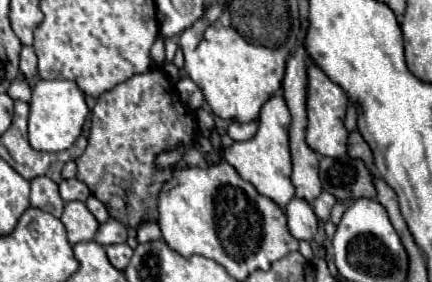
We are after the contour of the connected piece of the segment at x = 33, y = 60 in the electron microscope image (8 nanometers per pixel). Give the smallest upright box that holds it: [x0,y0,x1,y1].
[21,47,37,77]

